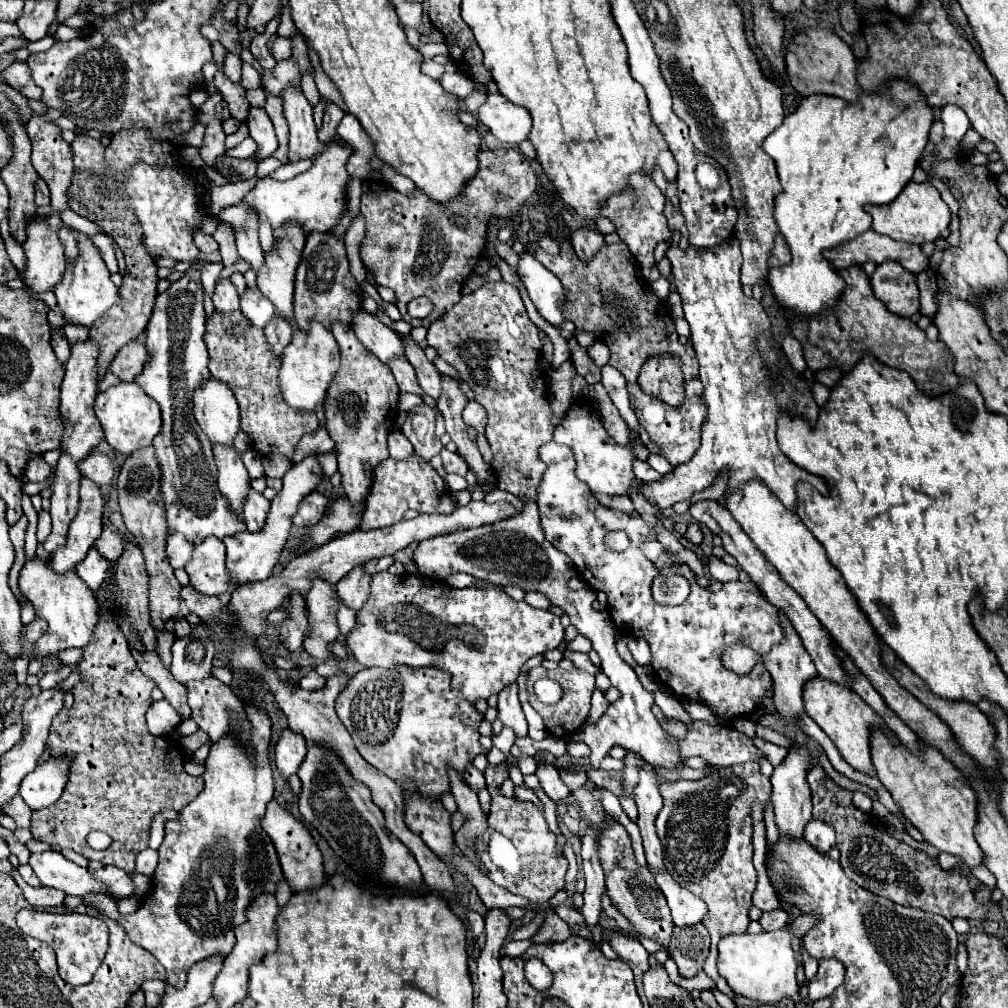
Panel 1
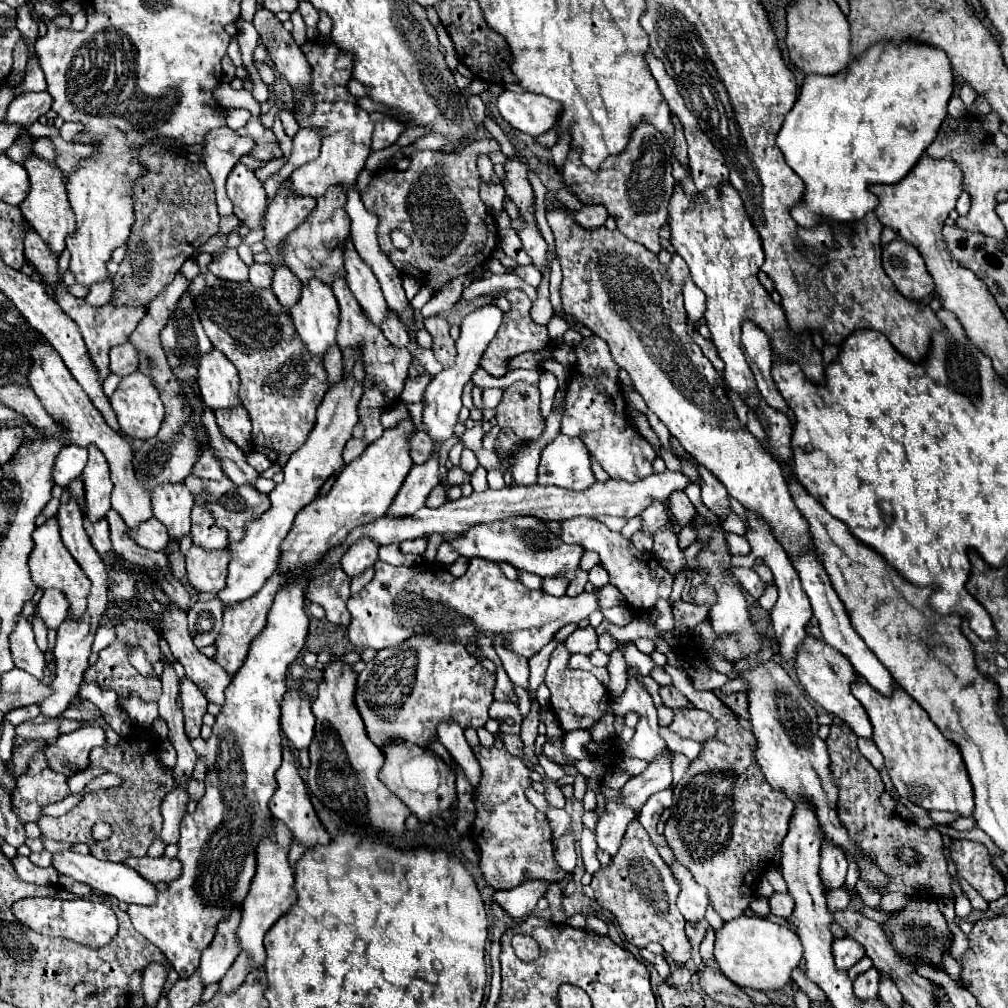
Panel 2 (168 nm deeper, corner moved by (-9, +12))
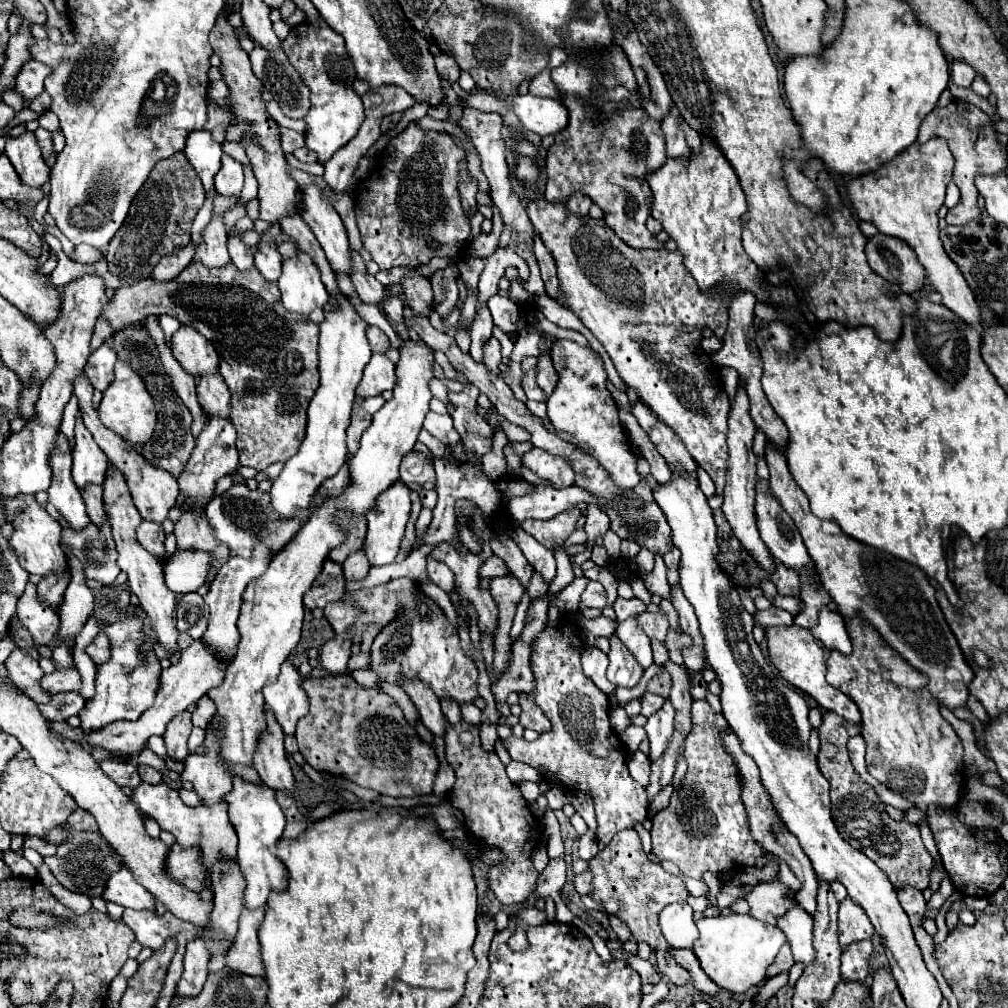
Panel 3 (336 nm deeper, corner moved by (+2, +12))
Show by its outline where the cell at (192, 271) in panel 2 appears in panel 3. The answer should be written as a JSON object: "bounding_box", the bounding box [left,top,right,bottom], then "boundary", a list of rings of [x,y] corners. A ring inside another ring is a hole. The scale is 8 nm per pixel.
{"bounding_box":[194,214,230,268],"boundary":[[[212,214],[210,224],[202,232],[202,242],[196,248],[194,260],[202,262],[208,268],[220,268],[230,262],[230,254],[226,250],[228,232],[224,228],[224,218]]]}

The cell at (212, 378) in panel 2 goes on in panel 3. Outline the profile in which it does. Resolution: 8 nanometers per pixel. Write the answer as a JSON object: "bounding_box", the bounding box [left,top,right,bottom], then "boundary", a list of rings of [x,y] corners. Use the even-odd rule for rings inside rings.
{"bounding_box":[170,326,218,376],"boundary":[[[184,326],[170,340],[172,356],[180,362],[180,366],[194,376],[202,372],[218,370],[218,352],[216,348],[194,328]]]}

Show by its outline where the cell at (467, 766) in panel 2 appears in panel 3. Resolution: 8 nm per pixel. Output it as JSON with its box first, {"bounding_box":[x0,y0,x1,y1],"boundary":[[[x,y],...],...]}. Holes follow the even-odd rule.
{"bounding_box":[402,680,446,736],"boundary":[[[406,680],[406,684],[402,686],[402,690],[410,696],[410,700],[414,702],[414,706],[418,708],[420,718],[426,724],[426,728],[432,734],[444,736],[446,718],[442,714],[440,700],[434,696],[434,692],[430,692],[430,688],[426,688],[426,684],[422,684],[420,680]]]}

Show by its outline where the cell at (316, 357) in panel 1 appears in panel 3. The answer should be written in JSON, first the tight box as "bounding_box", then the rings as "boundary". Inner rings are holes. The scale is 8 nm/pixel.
{"bounding_box":[278,250,328,314],"boundary":[[[298,250],[294,260],[282,260],[282,276],[278,278],[282,304],[290,312],[310,314],[328,302],[328,292],[320,280],[318,266]]]}

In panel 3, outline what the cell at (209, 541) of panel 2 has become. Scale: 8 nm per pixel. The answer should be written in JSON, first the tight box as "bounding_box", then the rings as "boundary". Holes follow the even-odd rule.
{"bounding_box":[178,416,238,514],"boundary":[[[208,416],[208,424],[202,432],[202,436],[196,438],[194,452],[184,468],[184,472],[178,476],[180,490],[188,494],[188,504],[196,504],[192,510],[194,514],[204,514],[204,506],[214,494],[216,478],[228,476],[238,468],[238,452],[236,452],[236,430],[230,420],[218,420],[218,416]]]}

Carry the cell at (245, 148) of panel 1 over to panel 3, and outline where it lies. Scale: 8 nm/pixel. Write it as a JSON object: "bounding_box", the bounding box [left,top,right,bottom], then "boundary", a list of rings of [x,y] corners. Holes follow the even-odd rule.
{"bounding_box":[184,130,222,190],"boundary":[[[206,130],[190,132],[186,138],[186,148],[184,148],[186,158],[194,166],[196,174],[200,176],[204,190],[214,188],[214,176],[220,170],[220,158],[222,158],[222,146],[216,144]]]}

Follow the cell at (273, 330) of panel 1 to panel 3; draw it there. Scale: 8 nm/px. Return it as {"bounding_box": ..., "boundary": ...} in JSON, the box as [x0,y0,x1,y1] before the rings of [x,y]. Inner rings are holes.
{"bounding_box":[254,242,282,280],"boundary":[[[274,242],[258,244],[254,252],[254,264],[266,280],[278,280],[282,272],[282,256],[278,256],[278,248],[274,248]]]}

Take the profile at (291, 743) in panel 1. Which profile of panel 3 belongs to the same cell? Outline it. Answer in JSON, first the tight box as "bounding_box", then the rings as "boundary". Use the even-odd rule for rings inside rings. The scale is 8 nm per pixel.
{"bounding_box":[264,660,308,734],"boundary":[[[292,660],[282,664],[276,682],[264,686],[266,704],[276,712],[276,718],[286,734],[294,734],[296,722],[308,712],[308,698],[300,686],[302,678]]]}

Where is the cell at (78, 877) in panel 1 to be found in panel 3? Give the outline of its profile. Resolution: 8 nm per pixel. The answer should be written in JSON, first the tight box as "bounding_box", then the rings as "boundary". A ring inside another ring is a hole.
{"bounding_box":[104,868,156,910],"boundary":[[[120,868],[120,872],[110,876],[106,884],[104,900],[120,904],[124,908],[132,908],[132,910],[154,910],[156,908],[154,896],[144,886],[140,886],[126,868]]]}

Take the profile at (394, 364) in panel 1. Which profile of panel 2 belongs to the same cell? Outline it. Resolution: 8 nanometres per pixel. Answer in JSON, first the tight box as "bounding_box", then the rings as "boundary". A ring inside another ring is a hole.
{"bounding_box":[381,312,409,348],"boundary":[[[389,312],[389,318],[387,318],[387,322],[381,326],[381,330],[383,330],[385,338],[387,338],[393,346],[397,346],[397,348],[407,348],[407,344],[409,344],[409,334],[407,334],[407,330],[403,328],[403,324],[399,322],[399,318],[397,318],[393,312]]]}

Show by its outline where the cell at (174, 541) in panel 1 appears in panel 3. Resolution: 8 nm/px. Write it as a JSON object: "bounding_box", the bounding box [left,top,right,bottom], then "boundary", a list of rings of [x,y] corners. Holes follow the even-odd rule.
{"bounding_box":[74,374,178,524],"boundary":[[[80,374],[74,380],[74,394],[78,396],[78,404],[80,404],[86,428],[92,432],[94,440],[98,442],[98,446],[104,450],[104,454],[108,456],[110,464],[114,464],[122,472],[122,476],[126,478],[128,490],[130,490],[132,500],[134,500],[138,512],[142,514],[142,518],[150,520],[150,522],[156,522],[156,524],[162,524],[166,520],[170,508],[176,506],[176,496],[178,496],[178,482],[176,482],[176,478],[170,476],[170,472],[166,472],[162,468],[154,468],[152,464],[148,464],[132,446],[126,444],[126,440],[122,440],[112,430],[102,426],[102,422],[98,420],[98,412],[92,408],[92,392],[94,392],[94,388],[88,382],[86,374]]]}

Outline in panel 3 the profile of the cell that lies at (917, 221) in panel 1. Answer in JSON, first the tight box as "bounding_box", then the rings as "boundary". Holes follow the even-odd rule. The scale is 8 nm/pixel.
{"bounding_box":[844,138,982,332],"boundary":[[[932,138],[924,144],[910,144],[906,152],[900,152],[894,160],[882,164],[878,172],[868,172],[866,176],[844,176],[848,198],[858,214],[860,220],[872,222],[878,232],[896,236],[904,242],[908,242],[920,264],[926,268],[928,278],[932,286],[942,294],[942,304],[948,306],[952,312],[956,312],[966,324],[974,326],[978,332],[982,332],[980,322],[980,310],[974,300],[972,290],[968,288],[964,276],[960,274],[958,266],[948,258],[948,254],[942,248],[942,242],[938,238],[938,210],[944,204],[946,186],[952,180],[952,168],[954,158],[948,150],[946,140]]]}

